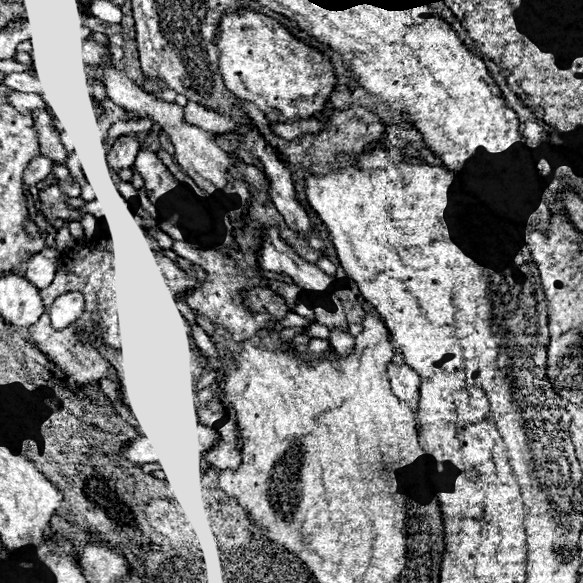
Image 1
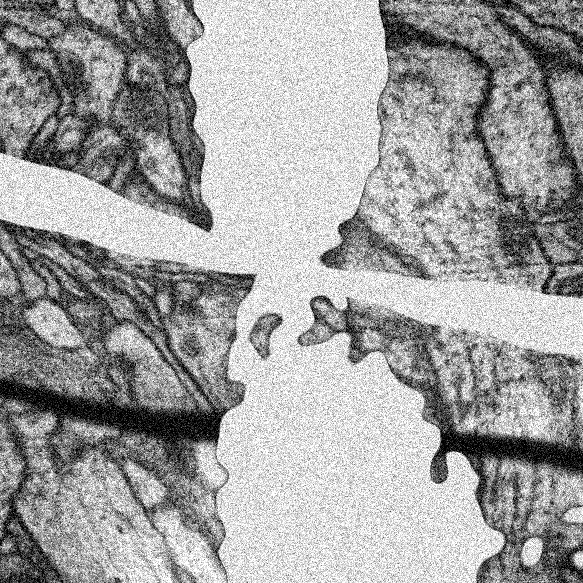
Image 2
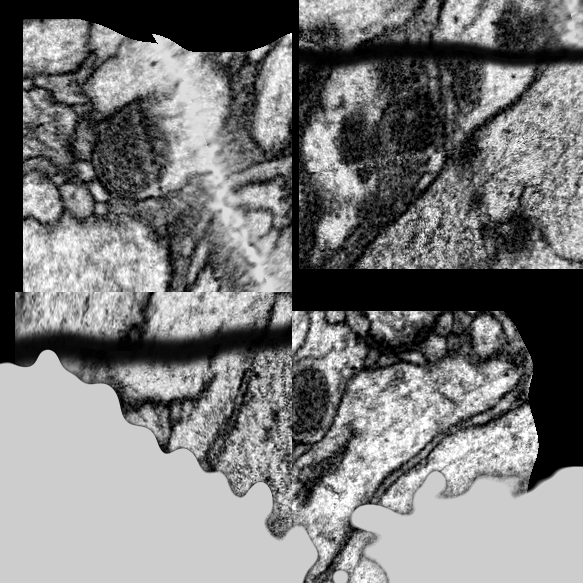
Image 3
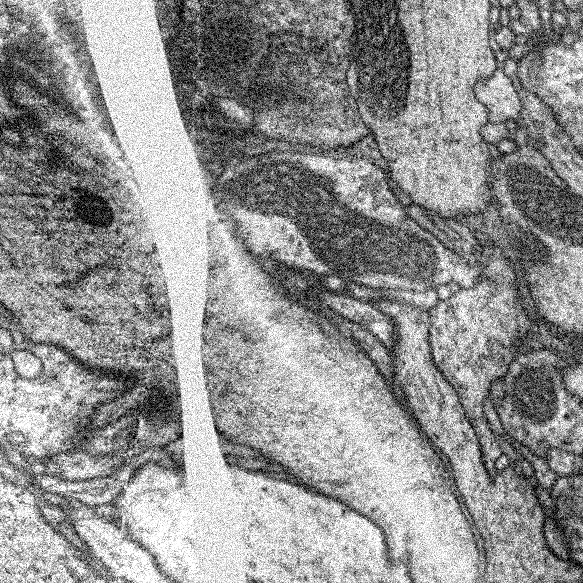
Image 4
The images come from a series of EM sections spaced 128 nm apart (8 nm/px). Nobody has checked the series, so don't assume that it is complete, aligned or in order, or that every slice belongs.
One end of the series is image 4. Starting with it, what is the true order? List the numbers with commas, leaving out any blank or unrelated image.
4, 3, 2, 1

